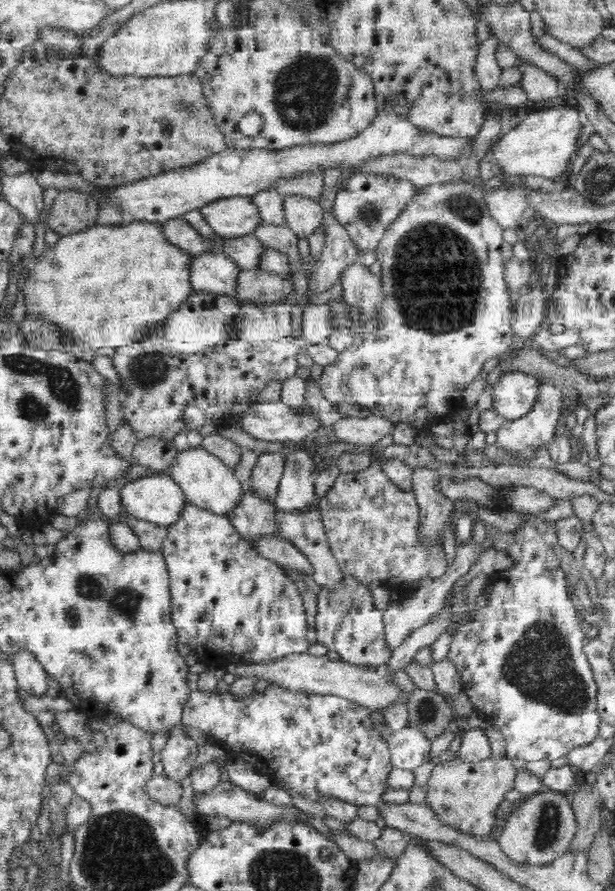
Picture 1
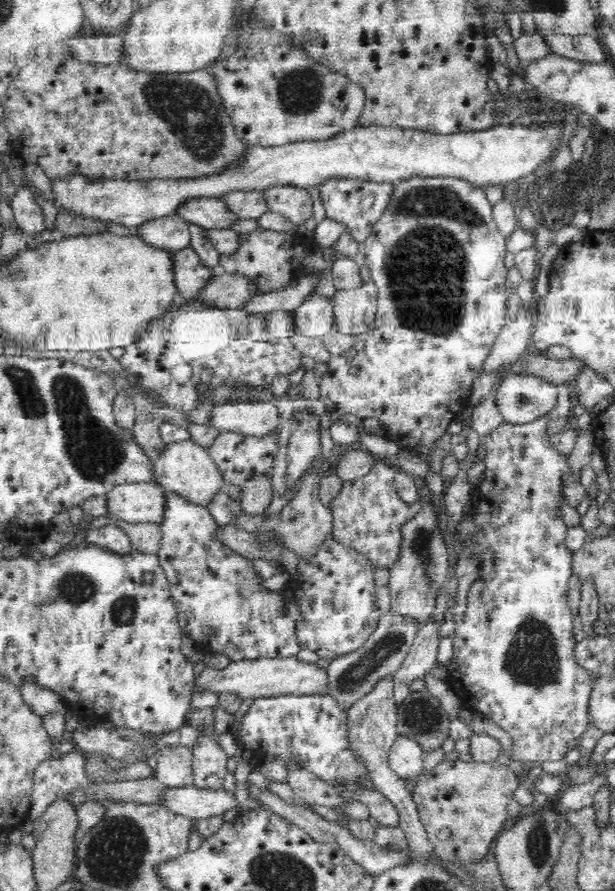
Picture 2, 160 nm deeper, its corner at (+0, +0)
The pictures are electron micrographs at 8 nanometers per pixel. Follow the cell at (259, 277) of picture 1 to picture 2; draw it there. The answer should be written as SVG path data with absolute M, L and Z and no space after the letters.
M240 273L216 274L206 286L197 300L221 309L235 309L247 306L250 300L259 296L258 283Z

